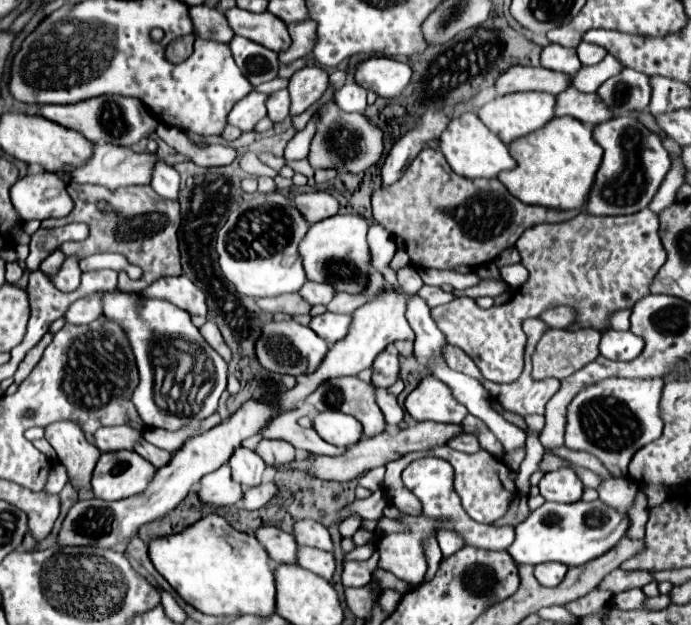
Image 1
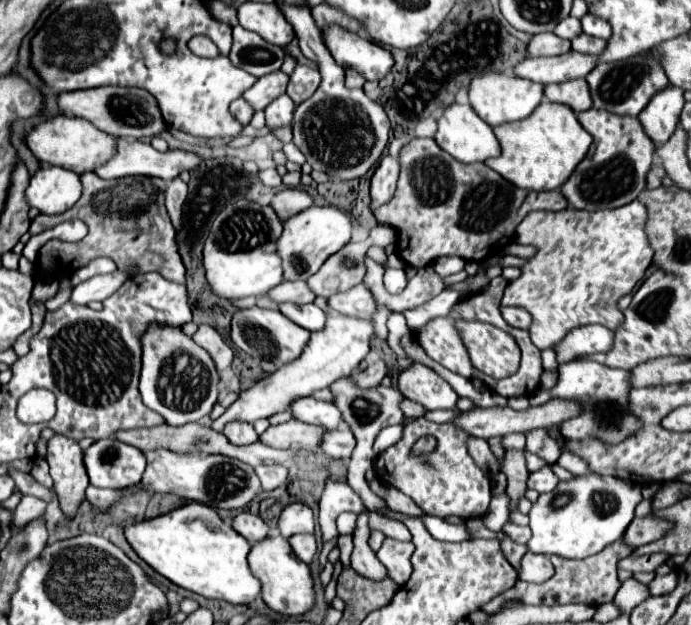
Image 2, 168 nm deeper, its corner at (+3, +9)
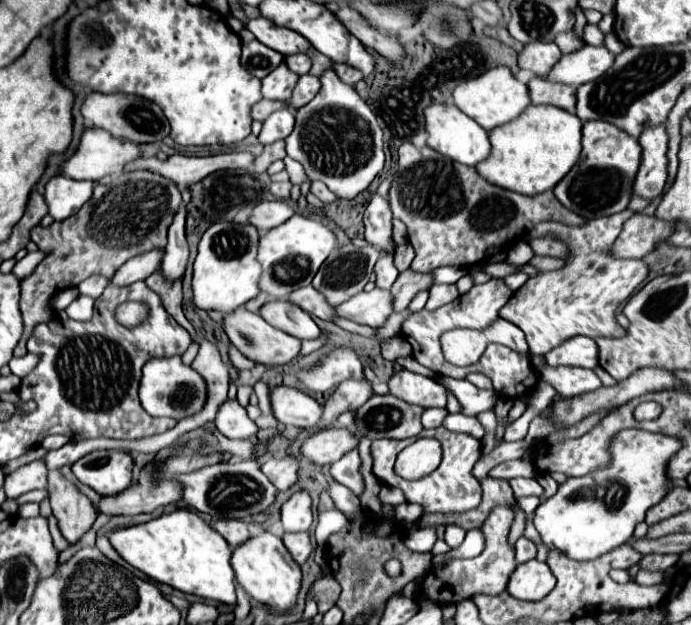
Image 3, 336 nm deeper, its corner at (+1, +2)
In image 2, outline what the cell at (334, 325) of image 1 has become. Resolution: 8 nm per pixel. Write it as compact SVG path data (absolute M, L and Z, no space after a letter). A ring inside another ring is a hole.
M279 304L279 312L283 316L287 316L291 322L295 322L297 326L305 326L305 330L309 332L315 332L315 330L321 330L325 326L325 312L319 310L315 304L303 304L303 306L297 306L297 304Z

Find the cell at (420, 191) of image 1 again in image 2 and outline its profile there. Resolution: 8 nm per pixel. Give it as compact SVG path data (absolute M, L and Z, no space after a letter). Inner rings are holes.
M413 138L407 146L401 148L399 164L401 164L401 172L399 172L395 196L389 204L383 204L381 210L375 210L375 218L377 222L387 222L389 226L397 230L399 254L413 268L425 268L429 266L429 262L441 256L459 256L459 258L465 258L467 262L481 262L487 256L499 254L513 240L515 228L529 212L567 208L567 200L563 198L559 190L531 192L531 190L517 188L511 182L507 182L507 188L505 188L505 178L501 178L495 170L489 170L481 162L463 164L455 160L451 154L441 150L433 138ZM473 174L475 174L475 196L465 196L473 188ZM489 174L491 174L491 196L483 196L489 182Z

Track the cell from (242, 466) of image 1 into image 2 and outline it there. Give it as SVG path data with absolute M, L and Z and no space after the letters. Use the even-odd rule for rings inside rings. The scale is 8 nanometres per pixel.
M233 420L233 422L225 424L223 434L229 438L231 444L237 444L237 446L251 444L251 442L257 440L257 432L253 430L253 424L249 424L249 422L239 422L239 420Z

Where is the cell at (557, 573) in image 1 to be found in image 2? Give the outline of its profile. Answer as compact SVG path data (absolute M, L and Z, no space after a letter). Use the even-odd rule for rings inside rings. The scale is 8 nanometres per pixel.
M527 552L521 558L519 580L533 582L533 584L541 584L541 582L547 582L551 576L553 576L553 566L551 566L549 556Z

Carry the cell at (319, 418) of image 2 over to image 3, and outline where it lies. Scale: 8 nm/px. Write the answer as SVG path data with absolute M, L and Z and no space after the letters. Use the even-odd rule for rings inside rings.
M291 387L271 389L271 407L279 423L313 431L321 421L321 405L307 393Z

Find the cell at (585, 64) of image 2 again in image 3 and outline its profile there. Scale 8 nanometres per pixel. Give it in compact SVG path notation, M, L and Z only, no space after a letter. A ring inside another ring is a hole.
M585 45L575 53L563 55L557 65L545 75L545 79L553 83L565 83L579 87L583 83L589 83L597 77L601 77L615 61L615 55L609 53L605 47L593 47Z

